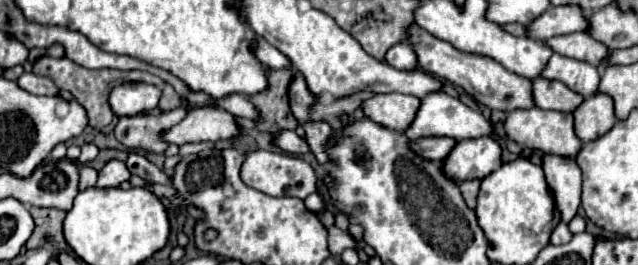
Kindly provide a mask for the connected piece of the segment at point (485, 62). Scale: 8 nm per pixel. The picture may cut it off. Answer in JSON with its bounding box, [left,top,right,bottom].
[410,26,536,112]

